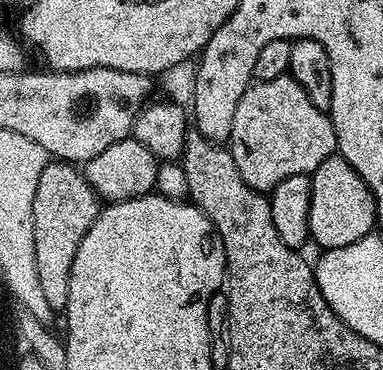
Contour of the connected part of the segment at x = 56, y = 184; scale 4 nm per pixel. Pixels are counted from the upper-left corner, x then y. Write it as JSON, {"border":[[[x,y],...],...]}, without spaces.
{"border":[[[59,160],[49,161],[48,166],[42,169],[34,195],[35,263],[38,264],[39,283],[46,292],[47,303],[55,312],[68,309],[74,256],[78,256],[78,244],[82,244],[86,232],[90,232],[101,209],[102,199],[89,186],[83,169]]]}

